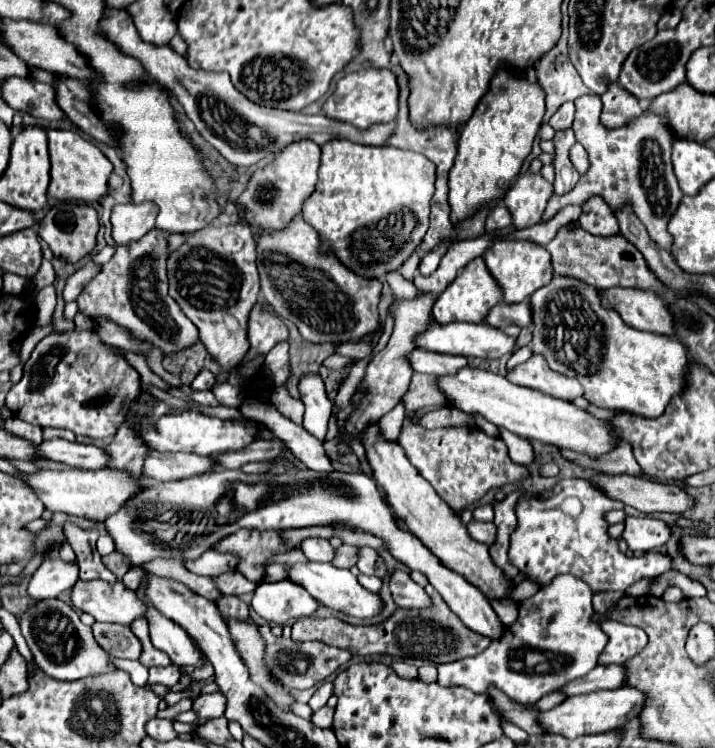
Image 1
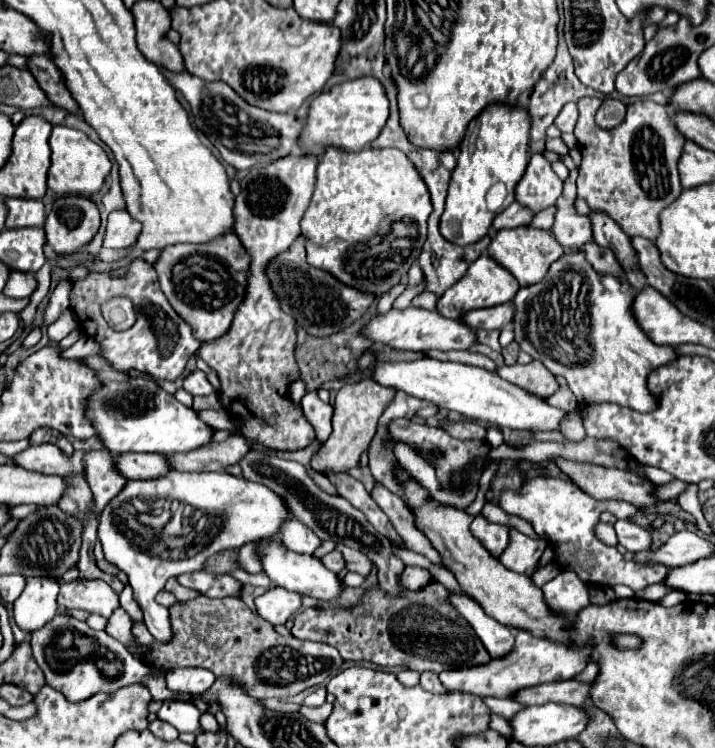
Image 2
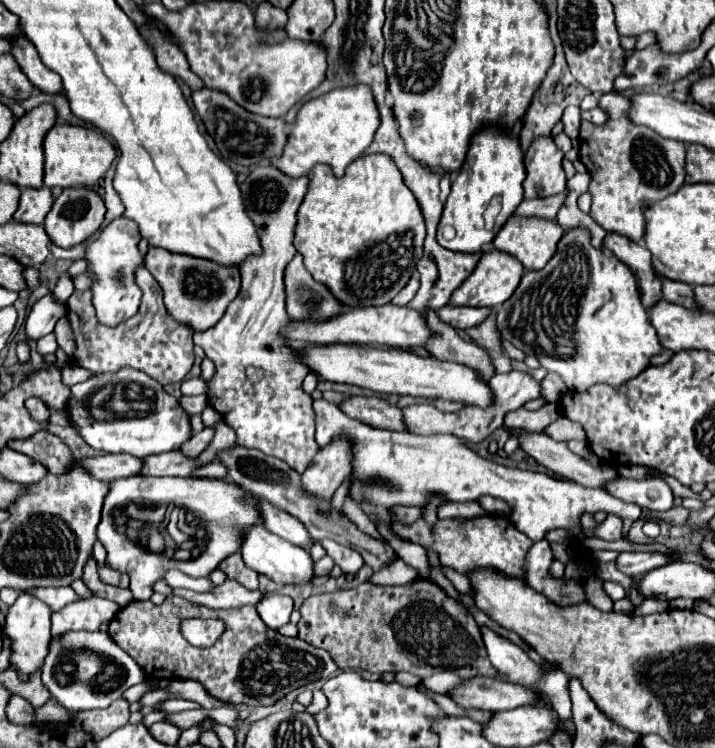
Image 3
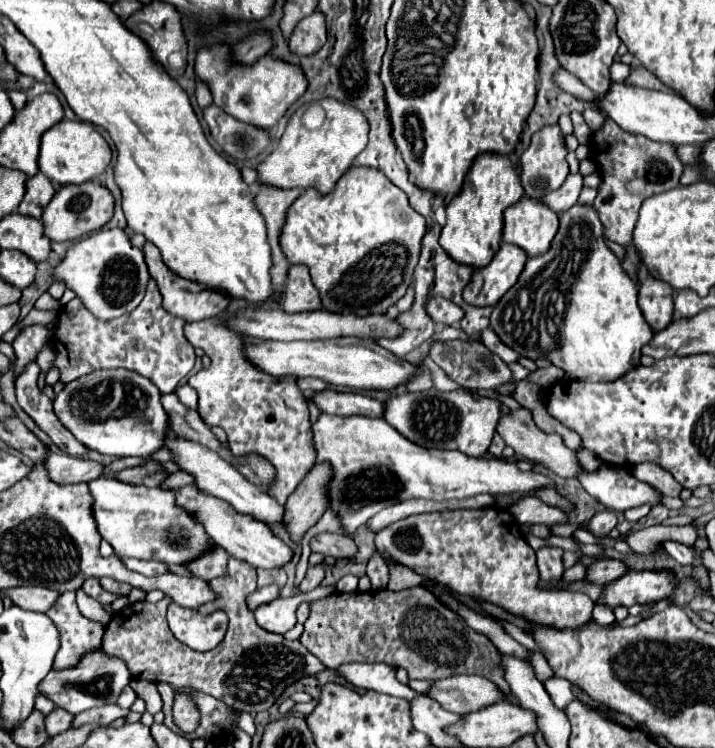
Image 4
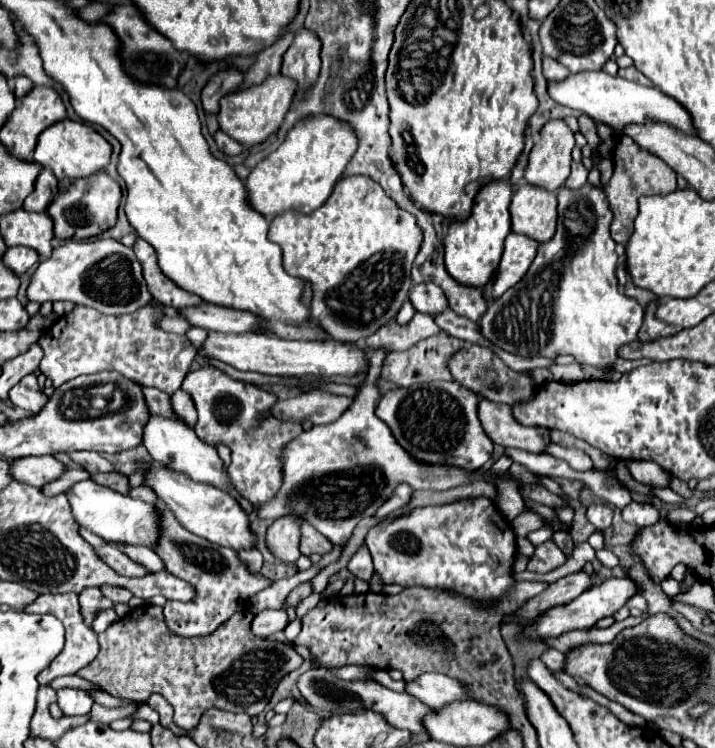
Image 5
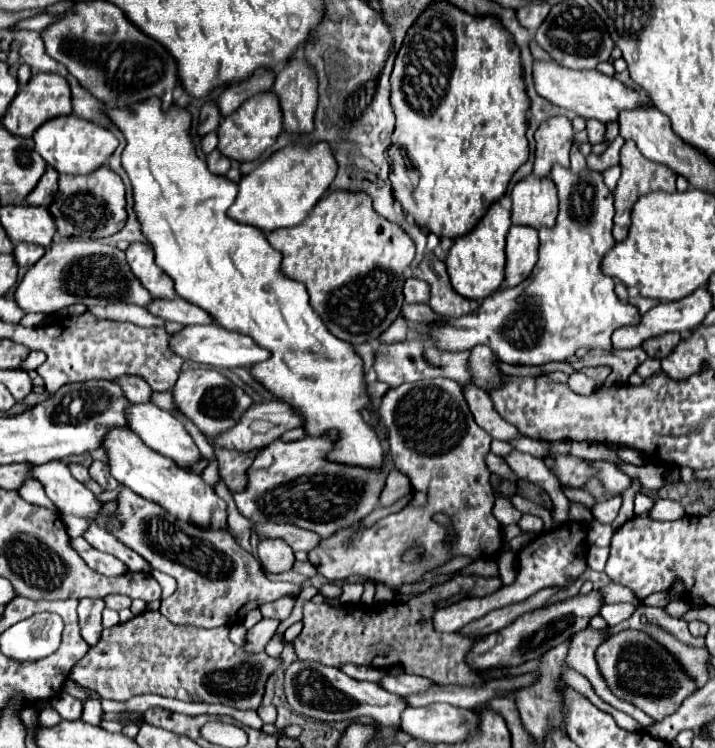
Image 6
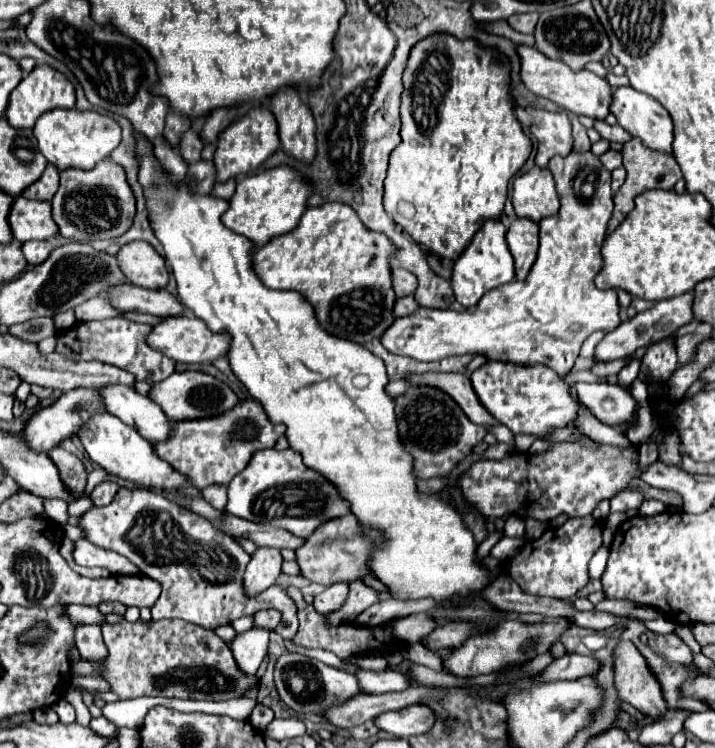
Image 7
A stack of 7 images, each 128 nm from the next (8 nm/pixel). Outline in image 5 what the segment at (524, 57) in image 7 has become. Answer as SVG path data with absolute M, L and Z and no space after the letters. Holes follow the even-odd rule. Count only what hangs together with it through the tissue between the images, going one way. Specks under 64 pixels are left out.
M604 70L570 74L566 80L560 80L560 82L548 80L548 94L558 104L578 110L578 112L590 116L592 120L606 124L614 130L628 124L628 120L640 122L640 124L642 124L642 120L664 120L676 128L684 128L684 132L694 134L688 112L680 104L676 104L676 100L672 100L670 96L664 96L658 88L646 88L636 82L624 80L620 76L610 76Z

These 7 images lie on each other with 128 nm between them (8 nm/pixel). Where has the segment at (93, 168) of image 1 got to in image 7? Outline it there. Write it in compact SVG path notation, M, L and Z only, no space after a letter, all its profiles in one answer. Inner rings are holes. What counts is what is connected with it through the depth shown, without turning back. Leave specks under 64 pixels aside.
M48 110L34 126L34 136L38 138L40 152L48 162L56 164L58 170L82 168L92 170L94 164L106 160L110 152L120 144L120 126L112 116L100 114L96 110Z

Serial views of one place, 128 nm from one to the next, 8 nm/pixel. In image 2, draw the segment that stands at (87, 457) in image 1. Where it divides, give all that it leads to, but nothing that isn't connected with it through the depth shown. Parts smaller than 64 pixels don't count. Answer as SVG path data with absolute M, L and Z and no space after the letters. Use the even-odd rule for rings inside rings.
M40 444L40 446L30 446L24 452L12 456L12 462L24 470L48 476L66 476L72 472L84 472L82 456L84 452L74 452L74 456L68 458L60 452L60 448L52 444Z

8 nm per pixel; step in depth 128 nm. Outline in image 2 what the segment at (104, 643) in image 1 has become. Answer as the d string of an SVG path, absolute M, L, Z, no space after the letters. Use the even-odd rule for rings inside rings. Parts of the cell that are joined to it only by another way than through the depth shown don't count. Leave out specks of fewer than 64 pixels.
M116 608L116 610L112 612L112 616L108 618L106 632L108 632L112 638L120 640L124 646L134 644L134 636L132 636L132 620L130 620L130 616L126 614L124 608Z

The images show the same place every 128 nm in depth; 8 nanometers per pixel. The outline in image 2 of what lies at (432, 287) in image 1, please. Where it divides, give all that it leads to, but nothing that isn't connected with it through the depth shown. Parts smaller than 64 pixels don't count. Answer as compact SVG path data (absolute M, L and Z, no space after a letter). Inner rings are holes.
M424 284L407 288L393 303L393 308L404 309L410 306L412 299L424 290Z

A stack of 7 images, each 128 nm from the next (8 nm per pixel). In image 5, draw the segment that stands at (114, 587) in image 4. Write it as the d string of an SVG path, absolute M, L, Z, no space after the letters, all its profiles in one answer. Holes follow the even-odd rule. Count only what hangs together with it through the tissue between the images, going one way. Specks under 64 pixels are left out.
M102 588L102 594L112 600L112 604L118 604L118 602L128 602L132 598L132 592L124 590L124 588Z

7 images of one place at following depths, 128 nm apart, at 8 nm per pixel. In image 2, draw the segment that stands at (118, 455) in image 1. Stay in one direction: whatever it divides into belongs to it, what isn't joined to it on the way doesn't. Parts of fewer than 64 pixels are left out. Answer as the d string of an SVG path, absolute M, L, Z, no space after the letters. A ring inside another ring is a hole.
M92 450L84 454L84 468L86 468L86 482L92 490L94 502L92 512L100 516L104 506L124 488L126 480L112 468L112 452L108 450Z

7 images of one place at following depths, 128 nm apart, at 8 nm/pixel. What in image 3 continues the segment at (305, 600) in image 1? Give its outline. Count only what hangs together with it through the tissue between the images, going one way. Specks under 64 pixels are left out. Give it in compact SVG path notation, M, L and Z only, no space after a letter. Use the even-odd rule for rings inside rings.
M266 594L262 598L262 602L256 606L262 622L272 628L278 630L280 626L290 622L290 614L292 614L292 598L290 596L282 596L282 594Z

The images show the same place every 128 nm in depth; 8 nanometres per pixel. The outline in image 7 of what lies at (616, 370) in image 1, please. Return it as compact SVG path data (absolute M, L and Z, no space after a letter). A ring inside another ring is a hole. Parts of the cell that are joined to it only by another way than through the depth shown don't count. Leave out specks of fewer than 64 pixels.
M570 152L568 156L556 156L548 162L550 172L556 180L556 190L560 198L560 210L554 216L540 220L540 248L538 258L526 276L526 280L504 284L496 290L490 290L472 310L454 312L454 310L436 310L418 306L412 314L396 318L392 326L380 336L384 348L392 354L412 356L422 362L442 360L458 354L482 354L488 360L516 362L516 364L544 364L552 368L560 378L566 378L578 358L580 344L596 330L614 330L620 326L620 306L614 290L598 290L594 284L596 274L602 270L602 242L606 238L608 220L612 216L612 174L602 166L600 158L588 152Z

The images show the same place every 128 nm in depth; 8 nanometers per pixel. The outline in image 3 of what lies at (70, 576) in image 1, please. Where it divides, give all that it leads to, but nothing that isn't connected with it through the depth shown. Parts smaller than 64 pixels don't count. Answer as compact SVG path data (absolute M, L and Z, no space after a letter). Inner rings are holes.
M22 592L18 596L18 600L10 606L8 614L6 614L6 624L2 628L4 636L10 638L10 664L16 668L18 676L22 682L28 680L30 674L42 670L42 664L44 664L44 658L48 656L48 650L50 650L50 642L52 642L52 636L50 636L50 614L48 612L48 606L46 604L40 604L40 600L28 596L26 592Z

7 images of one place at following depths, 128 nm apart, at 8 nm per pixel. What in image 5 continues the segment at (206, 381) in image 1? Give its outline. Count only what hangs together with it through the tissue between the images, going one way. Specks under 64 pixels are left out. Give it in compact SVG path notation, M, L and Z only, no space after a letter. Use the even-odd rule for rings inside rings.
M178 390L178 392L174 392L170 396L170 402L172 402L172 412L178 418L182 418L184 424L188 424L190 428L194 428L194 424L197 422L197 412L192 398L184 390Z

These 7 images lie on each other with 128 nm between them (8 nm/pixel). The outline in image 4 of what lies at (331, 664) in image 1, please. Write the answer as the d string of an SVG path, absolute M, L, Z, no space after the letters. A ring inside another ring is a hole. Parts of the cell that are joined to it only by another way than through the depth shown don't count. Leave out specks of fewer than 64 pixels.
M230 558L228 562L228 576L224 580L210 580L208 582L210 590L216 594L216 598L212 602L206 602L200 606L200 612L204 614L210 614L214 612L216 608L224 608L224 612L228 614L228 632L224 636L224 640L214 648L214 650L208 650L208 652L196 652L192 648L188 648L186 644L180 644L166 620L164 620L164 612L156 606L156 604L150 604L150 602L136 602L136 604L130 604L126 606L124 610L120 610L118 614L112 616L110 624L106 626L106 632L104 632L104 638L102 638L102 646L100 650L106 654L106 656L114 656L114 658L120 658L126 662L132 678L136 680L148 680L148 682L166 682L172 686L174 690L174 724L182 730L182 732L194 732L200 724L200 712L198 712L198 706L194 702L194 692L204 692L204 694L210 694L218 700L222 700L224 704L228 704L230 708L236 708L240 712L250 712L250 714L256 714L256 712L262 712L262 710L268 710L272 706L272 702L284 692L286 686L290 686L292 682L300 680L302 676L314 676L318 672L324 670L324 666L320 664L320 660L316 656L312 656L298 640L286 640L284 636L280 634L272 634L272 632L264 632L256 620L254 620L254 614L248 610L246 606L246 596L250 595L250 592L254 592L257 589L257 572L256 568L249 564L244 564L244 560L236 560L236 558Z

